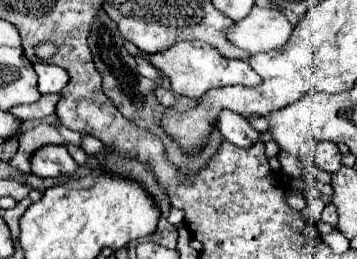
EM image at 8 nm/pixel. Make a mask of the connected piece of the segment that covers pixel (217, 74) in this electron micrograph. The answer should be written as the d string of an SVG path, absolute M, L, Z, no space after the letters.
M182 41L170 47L166 53L156 53L156 55L142 53L142 57L170 79L174 93L186 95L192 99L200 99L206 91L216 87L226 87L226 85L256 87L262 81L262 77L250 67L248 61L226 59L220 55L218 49L212 49L212 45L204 45L202 41Z

